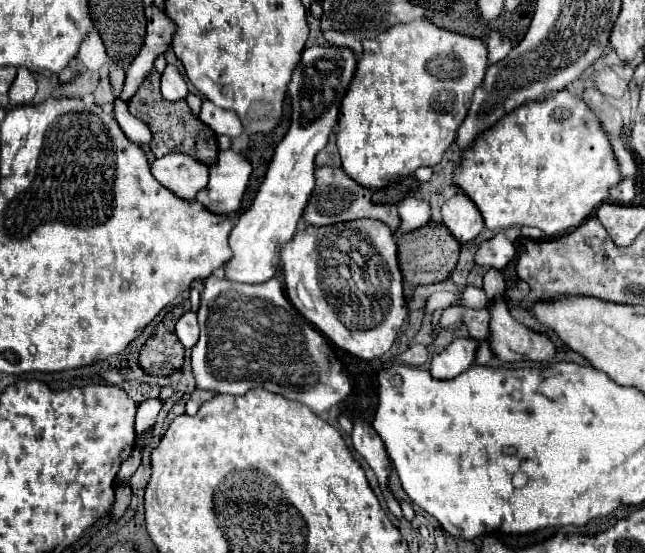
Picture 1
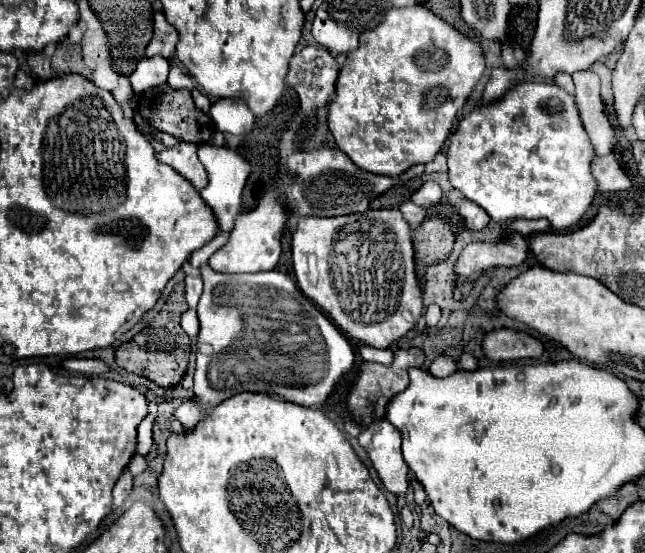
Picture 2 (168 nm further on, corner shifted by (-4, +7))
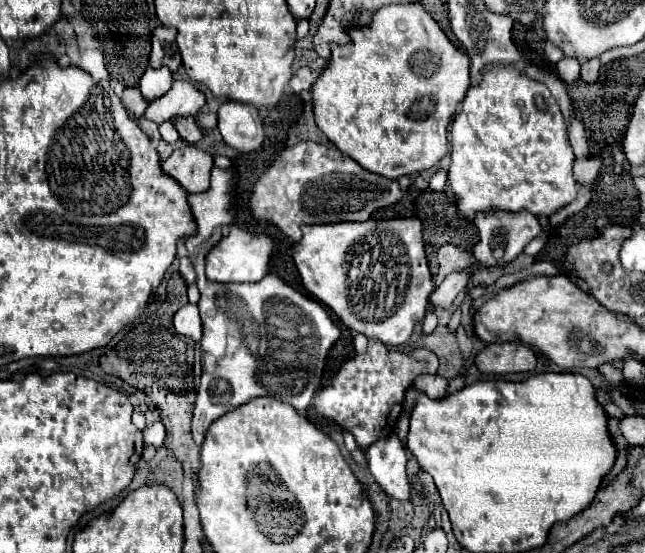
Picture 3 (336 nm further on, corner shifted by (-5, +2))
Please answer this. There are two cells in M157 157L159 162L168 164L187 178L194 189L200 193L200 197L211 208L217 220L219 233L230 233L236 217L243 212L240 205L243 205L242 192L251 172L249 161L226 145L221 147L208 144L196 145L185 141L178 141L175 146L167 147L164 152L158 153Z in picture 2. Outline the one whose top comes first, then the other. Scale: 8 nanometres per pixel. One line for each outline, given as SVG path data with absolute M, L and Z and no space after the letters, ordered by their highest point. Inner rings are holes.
M178 141L175 146L167 147L157 154L158 161L168 164L176 172L187 178L200 193L208 185L208 173L197 155L199 145Z
M208 144L199 145L197 155L208 173L209 181L208 185L200 190L200 197L211 208L213 216L217 220L219 233L230 233L236 217L243 212L243 208L240 208L240 205L243 205L241 197L251 172L251 165L240 153L236 153L235 150L231 150L226 145L221 147Z

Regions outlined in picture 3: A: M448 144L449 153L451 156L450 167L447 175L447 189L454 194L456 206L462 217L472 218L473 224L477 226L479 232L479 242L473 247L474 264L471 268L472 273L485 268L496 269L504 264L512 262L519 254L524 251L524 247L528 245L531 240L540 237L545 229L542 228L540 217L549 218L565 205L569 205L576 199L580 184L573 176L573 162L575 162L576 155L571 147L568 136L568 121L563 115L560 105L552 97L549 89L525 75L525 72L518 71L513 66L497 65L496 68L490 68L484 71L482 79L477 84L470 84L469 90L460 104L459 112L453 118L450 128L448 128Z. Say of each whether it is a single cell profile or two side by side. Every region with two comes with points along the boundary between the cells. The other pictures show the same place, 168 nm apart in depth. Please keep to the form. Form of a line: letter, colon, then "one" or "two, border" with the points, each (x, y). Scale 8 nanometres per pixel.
A: two, border (472, 218), (479, 212), (495, 211), (506, 211), (511, 214), (527, 211), (539, 218)

